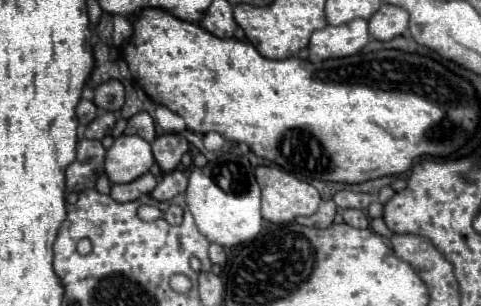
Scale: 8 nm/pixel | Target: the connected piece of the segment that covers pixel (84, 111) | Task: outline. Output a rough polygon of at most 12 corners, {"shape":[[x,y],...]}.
{"shape":[[81,99],[77,105],[77,119],[89,125],[99,109],[93,101]]}

